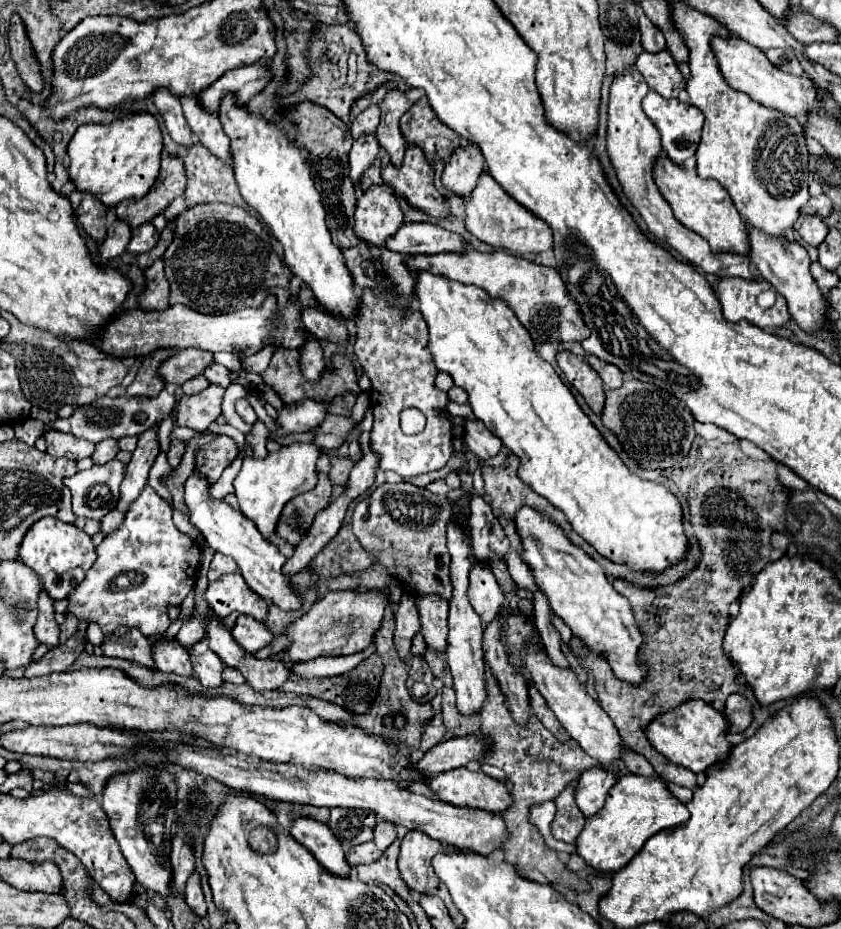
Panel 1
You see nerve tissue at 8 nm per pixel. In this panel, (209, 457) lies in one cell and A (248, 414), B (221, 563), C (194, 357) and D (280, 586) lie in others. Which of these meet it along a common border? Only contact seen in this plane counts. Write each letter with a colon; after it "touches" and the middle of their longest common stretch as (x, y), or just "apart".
A: apart
B: apart
C: apart
D: touches (204, 474)

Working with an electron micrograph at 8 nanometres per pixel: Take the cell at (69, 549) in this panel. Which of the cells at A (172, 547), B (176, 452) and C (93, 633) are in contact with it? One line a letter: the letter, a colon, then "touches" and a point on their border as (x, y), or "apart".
A: touches (86, 573)
B: apart
C: apart

